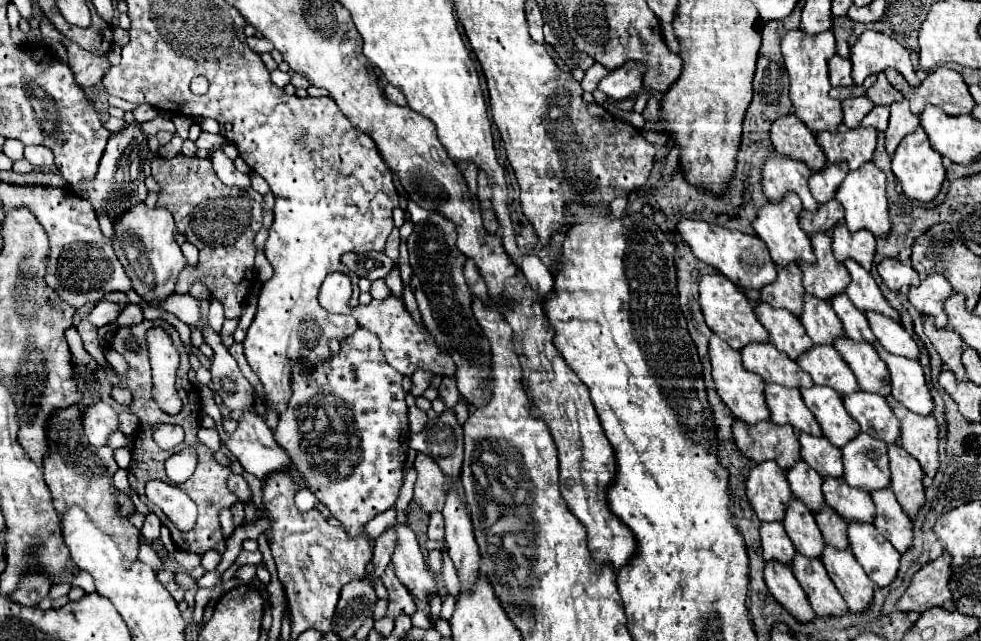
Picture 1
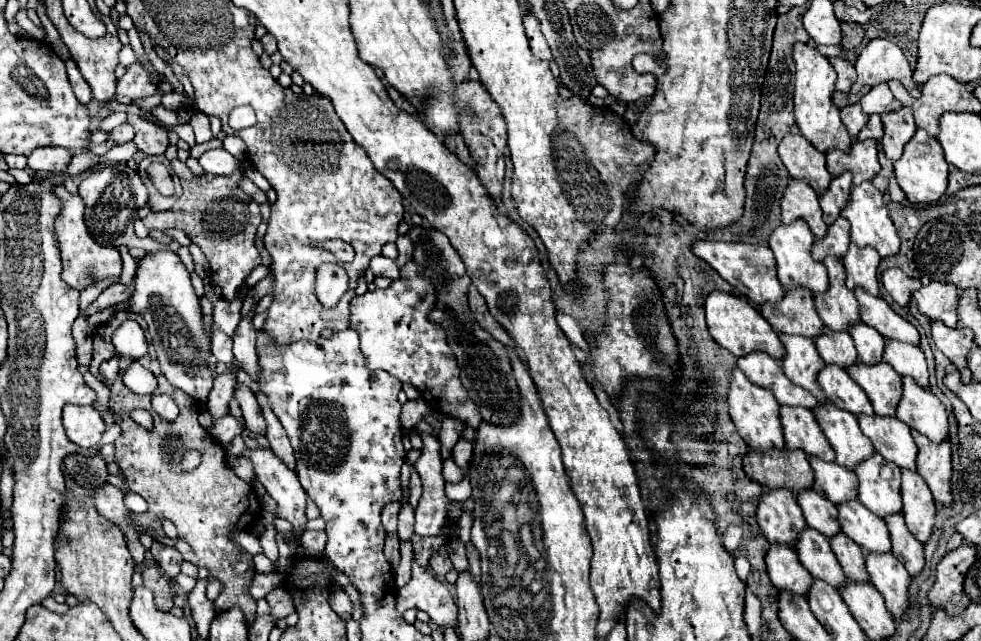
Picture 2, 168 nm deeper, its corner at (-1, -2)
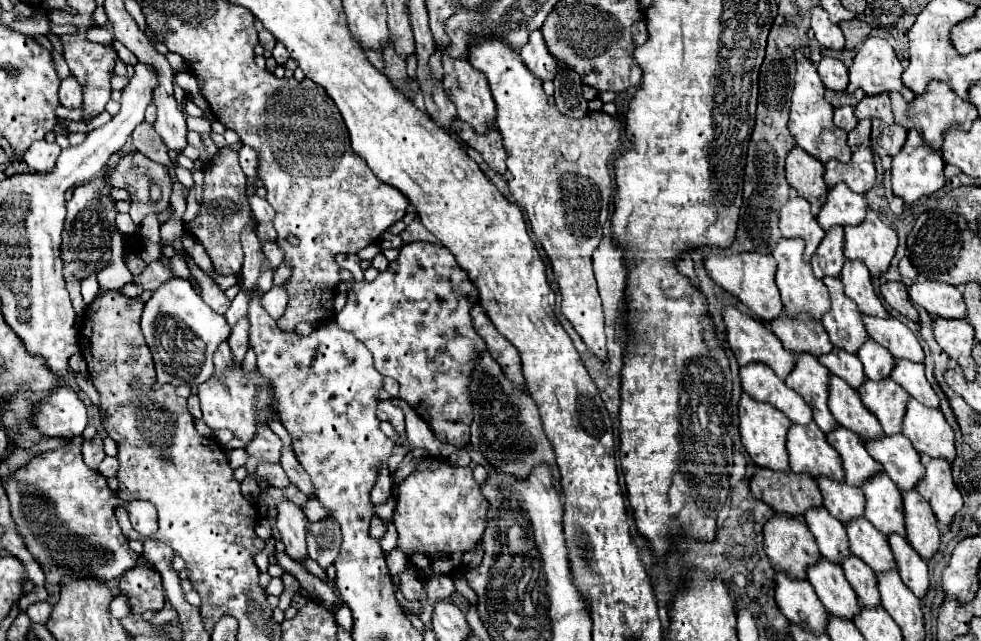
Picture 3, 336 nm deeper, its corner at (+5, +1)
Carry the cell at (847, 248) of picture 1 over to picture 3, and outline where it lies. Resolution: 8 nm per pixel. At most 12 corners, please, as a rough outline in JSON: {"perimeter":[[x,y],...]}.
{"perimeter":[[846,262],[840,274],[844,292],[866,316],[888,318],[874,294],[868,268]]}

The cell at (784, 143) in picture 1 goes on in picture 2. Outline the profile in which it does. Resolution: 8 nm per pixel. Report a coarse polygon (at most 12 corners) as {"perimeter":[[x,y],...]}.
{"perimeter":[[788,133],[778,153],[794,179],[826,191],[826,157],[800,133]]}

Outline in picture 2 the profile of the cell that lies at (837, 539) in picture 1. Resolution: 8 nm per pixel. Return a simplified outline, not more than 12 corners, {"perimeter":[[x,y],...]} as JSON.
{"perimeter":[[842,531],[830,547],[848,579],[868,581],[864,553]]}

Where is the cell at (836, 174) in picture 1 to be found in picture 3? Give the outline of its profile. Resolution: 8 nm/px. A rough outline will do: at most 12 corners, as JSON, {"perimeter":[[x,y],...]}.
{"perimeter":[[846,184],[828,192],[818,214],[824,230],[858,226],[866,200]]}

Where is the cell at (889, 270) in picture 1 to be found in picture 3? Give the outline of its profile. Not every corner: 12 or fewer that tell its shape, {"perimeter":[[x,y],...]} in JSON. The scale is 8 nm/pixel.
{"perimeter":[[898,282],[882,284],[882,298],[896,312],[920,320],[908,290]]}

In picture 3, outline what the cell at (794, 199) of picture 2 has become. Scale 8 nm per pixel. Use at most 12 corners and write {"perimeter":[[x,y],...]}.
{"perimeter":[[796,194],[780,210],[784,238],[806,242],[806,262],[824,238],[810,204]]}

